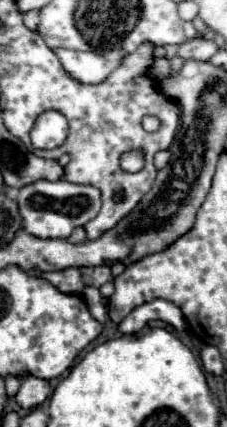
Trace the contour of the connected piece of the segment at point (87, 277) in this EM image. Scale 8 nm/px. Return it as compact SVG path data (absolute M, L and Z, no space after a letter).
M99 265L99 267L79 267L81 275L83 275L83 281L85 285L91 285L91 287L101 287L105 283L111 283L115 281L113 273L111 273L111 267L109 265Z

